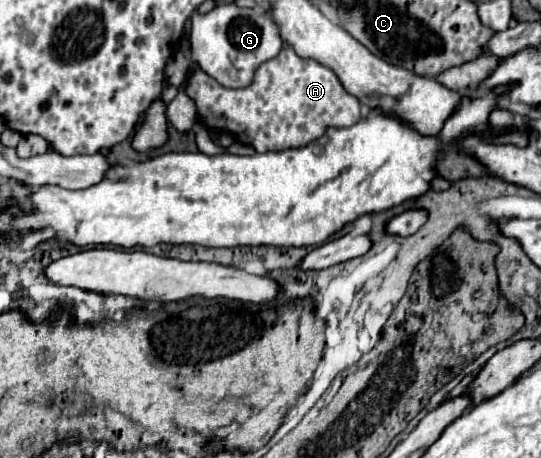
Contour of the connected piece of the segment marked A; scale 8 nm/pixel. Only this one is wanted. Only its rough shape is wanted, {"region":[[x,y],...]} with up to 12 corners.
{"region":[[291,46],[253,84],[199,66],[185,92],[207,128],[257,152],[361,120],[333,70]]}

